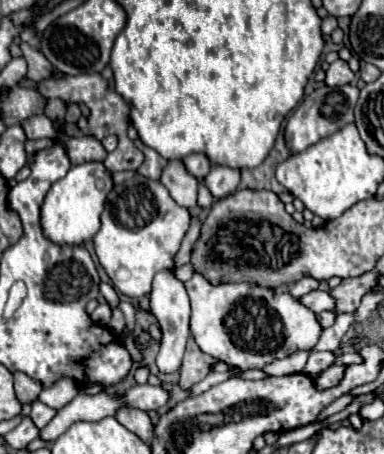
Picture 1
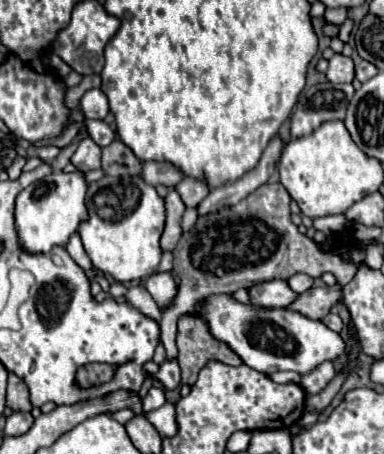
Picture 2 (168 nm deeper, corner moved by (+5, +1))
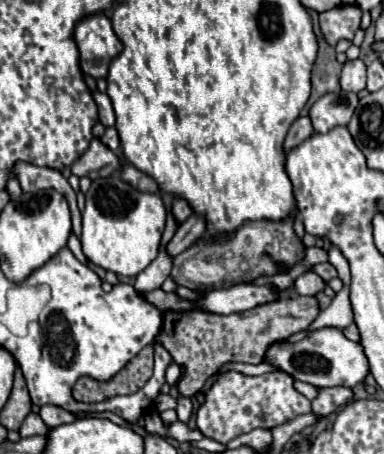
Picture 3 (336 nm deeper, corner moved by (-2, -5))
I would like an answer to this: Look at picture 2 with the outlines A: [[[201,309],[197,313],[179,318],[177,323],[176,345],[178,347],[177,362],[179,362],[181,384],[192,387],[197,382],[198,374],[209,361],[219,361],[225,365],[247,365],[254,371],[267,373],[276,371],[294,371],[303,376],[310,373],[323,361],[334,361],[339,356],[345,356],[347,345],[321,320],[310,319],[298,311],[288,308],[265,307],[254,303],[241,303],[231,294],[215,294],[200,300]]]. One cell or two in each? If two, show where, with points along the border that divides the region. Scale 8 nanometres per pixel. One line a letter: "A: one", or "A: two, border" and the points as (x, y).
A: two, border (194, 313), (205, 324), (208, 332), (217, 340), (223, 342), (242, 363)

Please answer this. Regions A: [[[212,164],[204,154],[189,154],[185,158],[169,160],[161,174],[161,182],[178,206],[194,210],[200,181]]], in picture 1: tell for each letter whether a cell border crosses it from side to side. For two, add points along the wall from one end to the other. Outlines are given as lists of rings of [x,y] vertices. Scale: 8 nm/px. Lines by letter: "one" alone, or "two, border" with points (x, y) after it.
A: two, border (181, 159), (182, 166), (199, 181)

